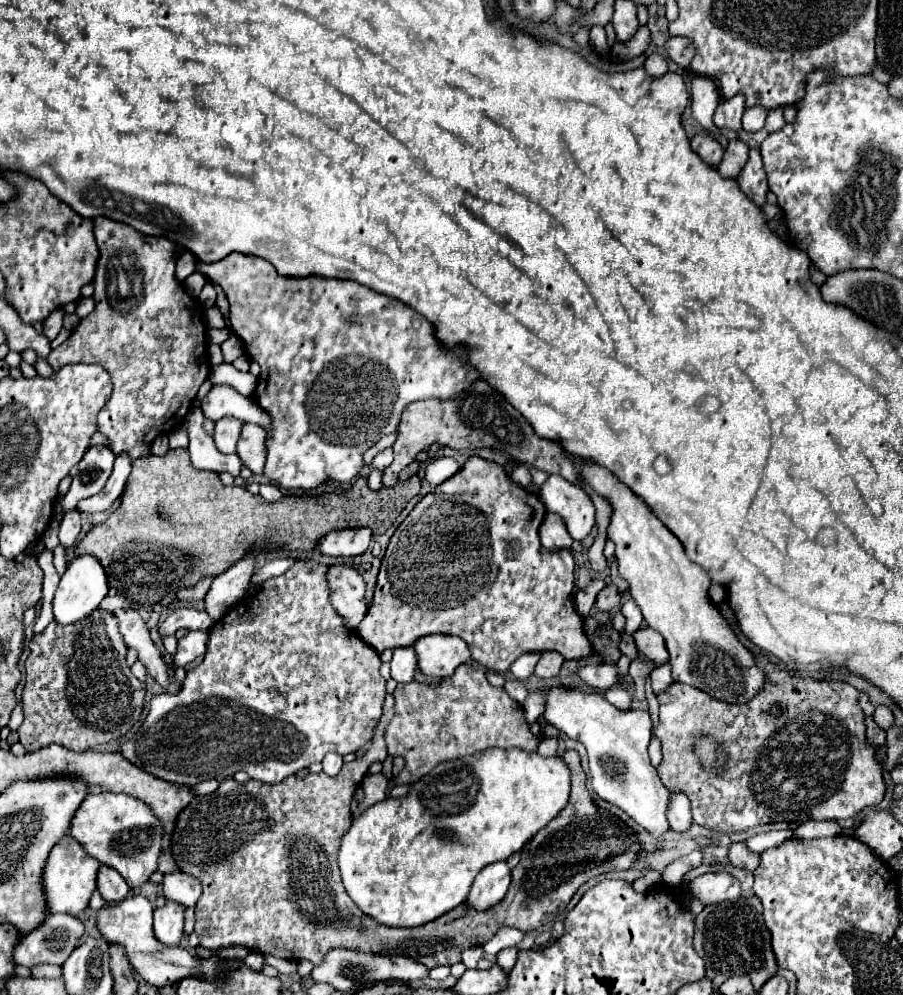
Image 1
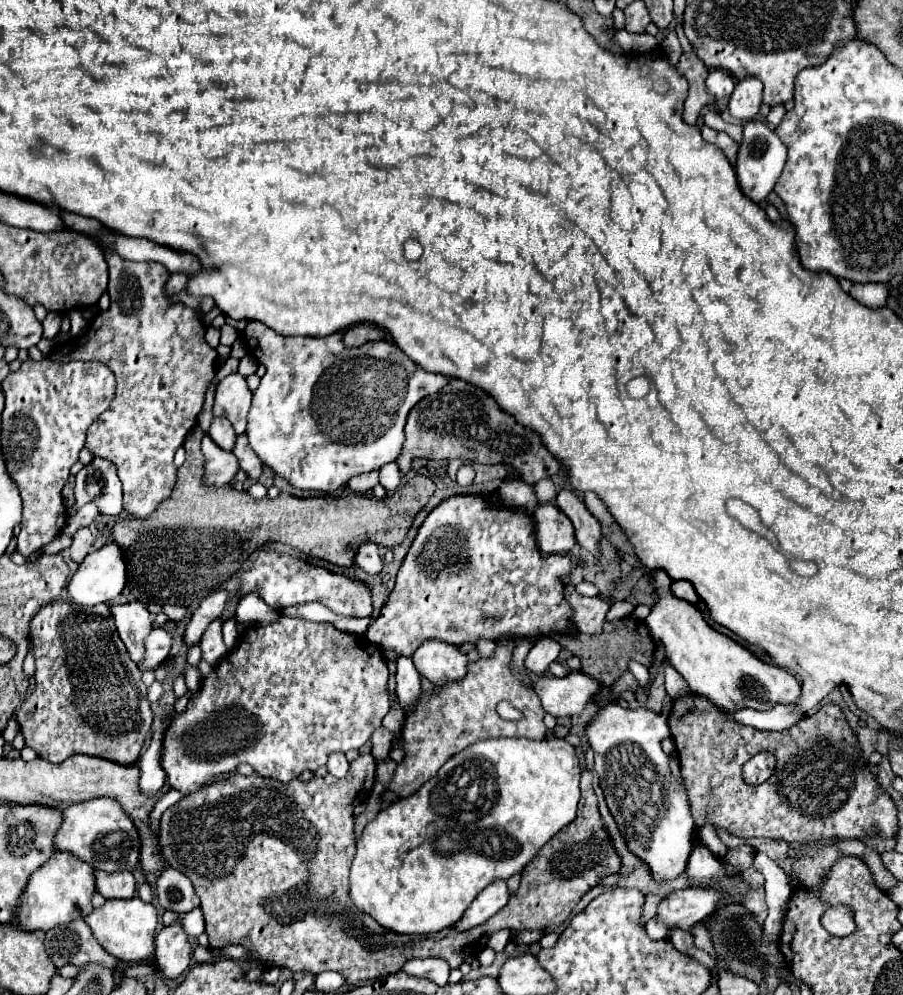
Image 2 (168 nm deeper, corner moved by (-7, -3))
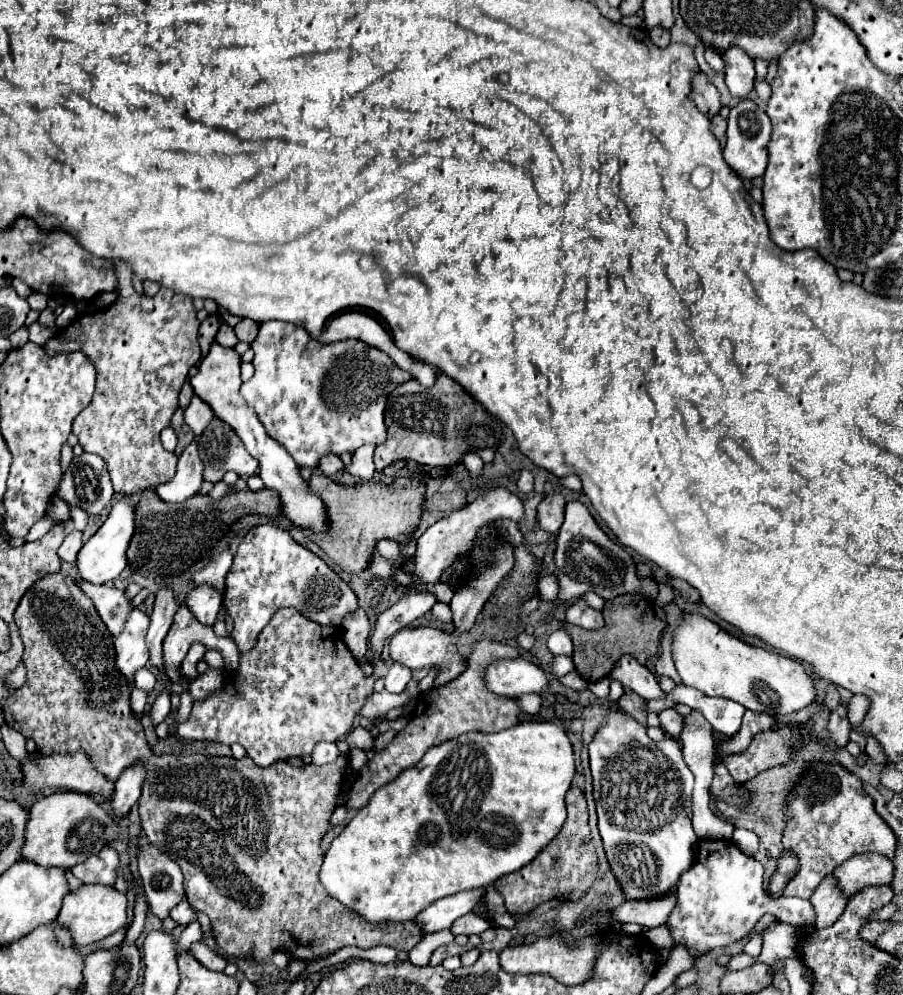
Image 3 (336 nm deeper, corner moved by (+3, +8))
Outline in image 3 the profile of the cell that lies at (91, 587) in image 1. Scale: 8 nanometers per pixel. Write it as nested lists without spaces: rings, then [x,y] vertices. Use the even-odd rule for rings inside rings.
[[[123,498],[113,504],[109,518],[97,530],[97,534],[91,536],[89,542],[83,544],[79,558],[77,558],[77,568],[79,568],[81,578],[93,584],[113,582],[127,566],[127,548],[129,548],[133,534],[135,534],[135,506],[127,498]]]

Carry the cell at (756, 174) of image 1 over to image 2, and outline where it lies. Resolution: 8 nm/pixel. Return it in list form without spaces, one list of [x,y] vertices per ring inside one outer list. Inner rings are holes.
[[[753,119],[745,125],[743,129],[743,145],[739,147],[739,155],[737,155],[737,179],[739,179],[739,187],[741,191],[753,199],[755,203],[763,203],[767,199],[767,195],[773,191],[783,165],[785,165],[785,157],[787,157],[787,149],[785,145],[779,141],[779,137],[775,135],[773,129],[769,129],[763,121]]]

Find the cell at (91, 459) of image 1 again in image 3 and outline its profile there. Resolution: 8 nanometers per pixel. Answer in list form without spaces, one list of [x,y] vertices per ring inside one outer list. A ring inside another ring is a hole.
[[[97,454],[75,456],[65,470],[57,494],[71,506],[79,506],[87,514],[99,514],[111,504],[113,486],[105,462]]]

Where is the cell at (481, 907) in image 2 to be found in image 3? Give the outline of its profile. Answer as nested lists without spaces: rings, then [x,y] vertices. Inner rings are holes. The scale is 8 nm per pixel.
[[[465,890],[461,894],[441,898],[441,902],[433,902],[433,906],[421,910],[421,914],[415,918],[415,924],[421,928],[423,934],[451,928],[451,924],[459,916],[471,912],[483,896],[485,890]]]

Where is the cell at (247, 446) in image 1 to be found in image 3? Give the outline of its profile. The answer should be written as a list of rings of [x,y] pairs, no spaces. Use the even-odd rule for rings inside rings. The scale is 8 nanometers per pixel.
[[[213,418],[205,432],[199,436],[199,456],[205,466],[203,480],[207,482],[219,482],[229,470],[249,478],[259,466],[259,462],[237,438],[235,430],[219,418]]]

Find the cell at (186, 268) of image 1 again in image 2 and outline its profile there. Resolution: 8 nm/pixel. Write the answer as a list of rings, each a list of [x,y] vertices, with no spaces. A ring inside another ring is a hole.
[[[171,273],[169,281],[167,281],[167,293],[169,295],[177,295],[177,293],[185,291],[187,281],[189,281],[189,275],[187,273]]]

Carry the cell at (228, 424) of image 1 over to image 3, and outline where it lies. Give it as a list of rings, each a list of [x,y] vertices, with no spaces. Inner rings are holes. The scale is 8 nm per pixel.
[[[193,396],[189,406],[185,408],[185,422],[191,426],[191,430],[199,436],[211,422],[211,418],[213,418],[213,410],[199,396]]]

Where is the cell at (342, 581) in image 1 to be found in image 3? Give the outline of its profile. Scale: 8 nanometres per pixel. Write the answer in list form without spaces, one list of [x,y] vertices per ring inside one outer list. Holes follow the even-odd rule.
[[[267,522],[251,528],[241,538],[225,578],[223,604],[233,618],[229,636],[243,654],[257,644],[257,634],[261,634],[279,608],[295,608],[321,626],[339,626],[349,612],[357,610],[357,596],[319,556],[293,542],[287,530]]]

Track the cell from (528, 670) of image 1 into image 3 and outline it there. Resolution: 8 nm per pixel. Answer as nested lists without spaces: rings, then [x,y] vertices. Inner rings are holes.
[[[557,656],[555,662],[551,664],[551,670],[553,674],[559,678],[559,676],[565,676],[567,672],[571,672],[575,666],[573,666],[573,660],[567,658],[567,656]]]

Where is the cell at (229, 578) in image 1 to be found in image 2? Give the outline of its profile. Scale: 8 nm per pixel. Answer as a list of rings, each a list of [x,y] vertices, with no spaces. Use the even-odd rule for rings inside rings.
[[[217,591],[213,595],[209,595],[191,615],[191,619],[187,621],[187,629],[185,629],[185,643],[193,645],[199,643],[201,633],[205,631],[205,627],[215,621],[217,617],[221,617],[227,609],[229,603],[229,591]]]

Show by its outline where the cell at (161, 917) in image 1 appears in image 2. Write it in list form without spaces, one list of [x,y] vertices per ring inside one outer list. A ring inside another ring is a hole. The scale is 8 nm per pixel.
[[[181,917],[157,933],[155,947],[155,963],[159,973],[167,979],[177,979],[189,967],[193,953],[187,941],[187,933],[181,925]]]

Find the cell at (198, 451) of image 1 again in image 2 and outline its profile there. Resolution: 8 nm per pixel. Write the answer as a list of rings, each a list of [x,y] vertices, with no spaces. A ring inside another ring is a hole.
[[[203,437],[201,451],[205,455],[205,483],[207,485],[225,485],[229,483],[235,473],[239,471],[239,461],[235,461],[235,455],[229,451],[223,451],[211,441],[211,437]]]

